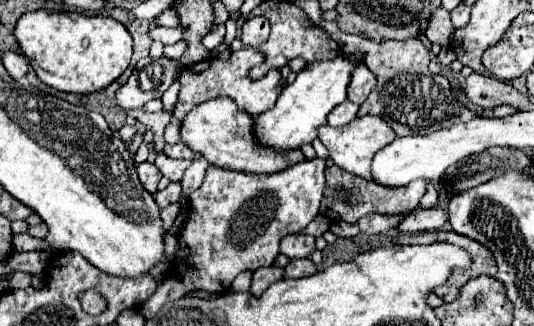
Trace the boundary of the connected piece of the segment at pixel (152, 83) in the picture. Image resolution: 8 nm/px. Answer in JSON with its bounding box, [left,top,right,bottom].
[117,58,177,110]

